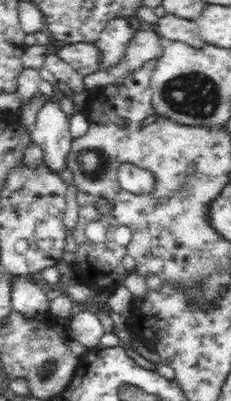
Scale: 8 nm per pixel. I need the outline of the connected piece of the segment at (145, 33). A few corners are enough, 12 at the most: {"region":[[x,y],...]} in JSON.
{"region":[[154,28],[129,40],[117,65],[84,75],[88,89],[121,83],[162,54]]}

